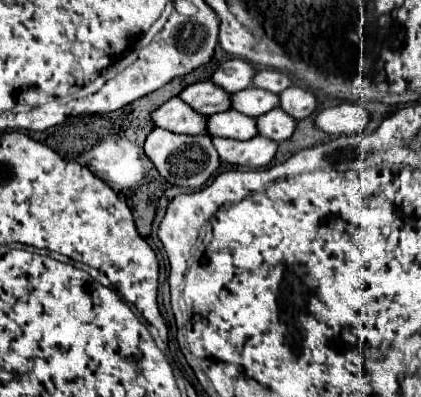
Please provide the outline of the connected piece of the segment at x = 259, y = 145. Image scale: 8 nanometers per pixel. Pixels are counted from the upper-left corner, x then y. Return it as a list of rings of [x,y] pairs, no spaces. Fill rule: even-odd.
[[[253,136],[251,140],[245,142],[229,138],[213,138],[213,146],[223,162],[247,168],[267,166],[277,152],[277,142],[265,136]]]

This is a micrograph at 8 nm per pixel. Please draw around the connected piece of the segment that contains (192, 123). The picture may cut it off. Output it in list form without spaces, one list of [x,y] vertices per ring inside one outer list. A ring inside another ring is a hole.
[[[173,98],[155,108],[149,118],[155,126],[161,126],[169,132],[177,134],[207,134],[205,132],[205,116],[199,116],[199,112],[193,112],[183,100]]]

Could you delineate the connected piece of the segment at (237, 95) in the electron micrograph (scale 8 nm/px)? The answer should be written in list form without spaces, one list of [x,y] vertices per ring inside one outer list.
[[[245,88],[231,94],[231,108],[245,116],[261,116],[263,112],[273,110],[279,104],[279,96],[261,88]]]

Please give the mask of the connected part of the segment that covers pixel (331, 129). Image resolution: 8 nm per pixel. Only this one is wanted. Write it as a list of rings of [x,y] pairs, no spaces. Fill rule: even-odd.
[[[343,102],[333,108],[325,108],[317,114],[315,126],[327,134],[341,136],[341,134],[357,134],[363,132],[367,126],[367,112],[363,106],[355,102]]]

